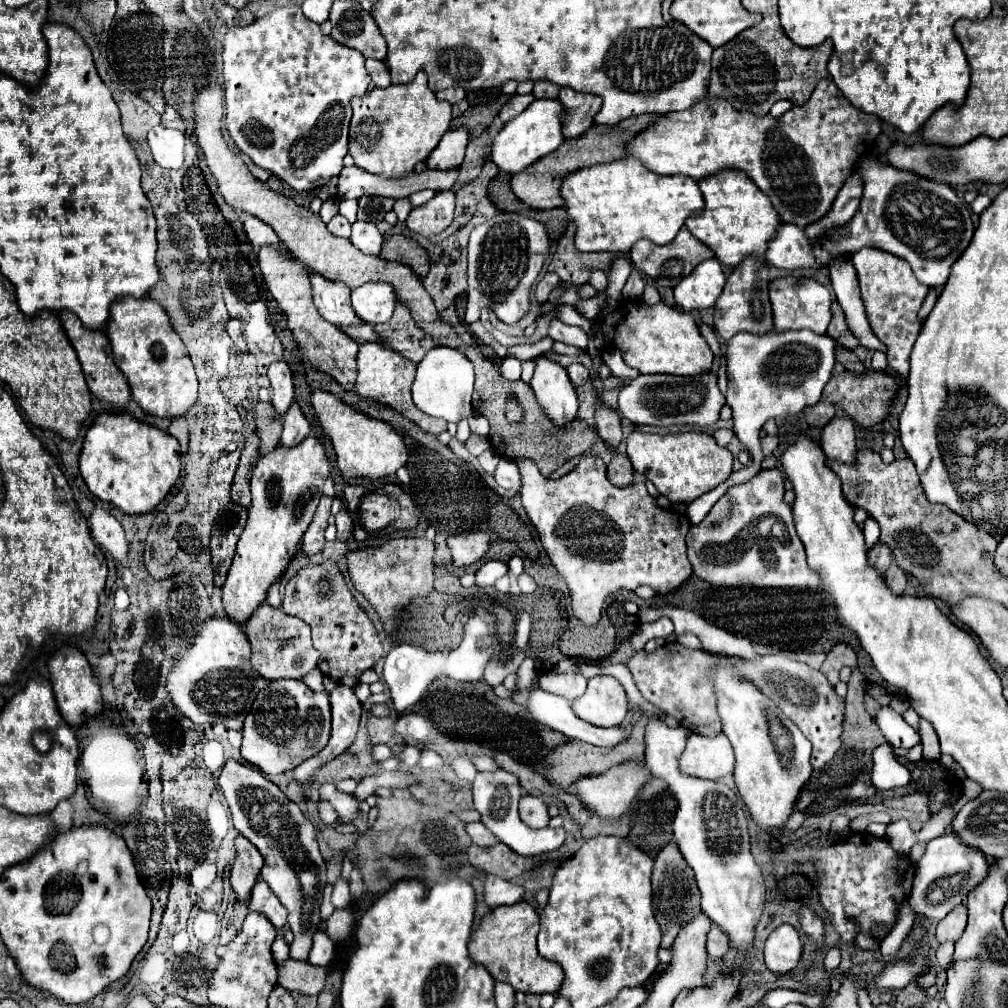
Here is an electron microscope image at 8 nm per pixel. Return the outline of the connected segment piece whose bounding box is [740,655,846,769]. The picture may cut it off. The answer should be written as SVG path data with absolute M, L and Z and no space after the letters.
M766 655L758 661L744 659L744 663L740 665L740 673L748 675L748 679L754 681L760 691L766 693L774 703L778 703L784 715L798 725L798 729L812 743L812 767L822 769L842 745L846 699L836 695L834 687L820 671L798 661L790 661L782 655Z

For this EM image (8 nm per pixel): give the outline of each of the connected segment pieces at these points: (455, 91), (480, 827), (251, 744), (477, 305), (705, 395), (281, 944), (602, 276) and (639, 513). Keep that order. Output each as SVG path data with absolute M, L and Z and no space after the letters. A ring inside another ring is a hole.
M450 87L450 89L444 89L444 91L438 91L436 93L436 99L440 101L448 101L448 103L460 103L464 99L464 89L460 87Z
M468 823L468 825L466 825L466 831L468 831L468 835L472 837L472 843L474 843L474 845L492 847L492 845L498 843L498 839L484 827L484 823Z
M296 679L272 681L272 685L258 693L252 709L244 721L242 757L262 769L264 773L278 775L288 771L288 757L312 757L330 737L330 697L316 693ZM284 733L288 735L284 741Z
M498 213L494 219L478 225L468 241L466 323L478 321L484 309L492 309L506 325L518 323L530 311L530 287L548 257L548 249L550 239L546 229L534 219L516 213Z
M708 371L696 377L676 377L676 375L640 375L628 381L618 397L618 411L636 425L698 425L710 427L718 421L720 407L726 403L718 389L718 373Z
M282 935L276 937L276 941L272 945L272 955L274 955L276 963L282 963L288 959L288 943L282 939Z
M592 269L592 271L590 271L590 285L592 285L596 291L604 291L606 285L608 285L606 273L604 273L604 271L596 271L596 269Z
M582 457L568 475L556 481L542 477L532 459L516 459L516 465L522 479L522 505L552 565L566 579L574 615L584 625L592 625L592 619L600 617L602 601L610 593L648 585L664 595L692 575L684 541L690 529L688 517L660 509L644 483L614 487L606 479L604 461L598 457Z

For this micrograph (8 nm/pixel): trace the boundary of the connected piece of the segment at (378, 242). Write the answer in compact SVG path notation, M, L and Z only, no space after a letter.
M356 221L356 223L352 225L350 241L352 241L362 253L368 253L368 255L380 255L384 237L382 237L382 233L378 231L378 227L376 227L374 223L368 223L368 221Z

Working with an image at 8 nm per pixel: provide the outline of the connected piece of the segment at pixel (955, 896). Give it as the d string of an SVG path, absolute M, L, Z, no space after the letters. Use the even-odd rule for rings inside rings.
M954 831L932 839L926 845L924 857L920 861L916 861L914 865L916 865L916 877L914 877L914 887L912 887L912 895L910 895L910 907L916 911L918 917L932 917L932 919L938 919L938 921L944 919L956 905L960 905L966 899L968 891L978 887L986 879L988 869L990 869L988 859L984 859L984 855L980 855L980 851L976 851L974 847L968 847L966 843L960 843L960 837ZM942 877L958 877L958 879L962 877L962 887L958 883L958 891L952 889L952 901L930 903L928 901L928 891Z

